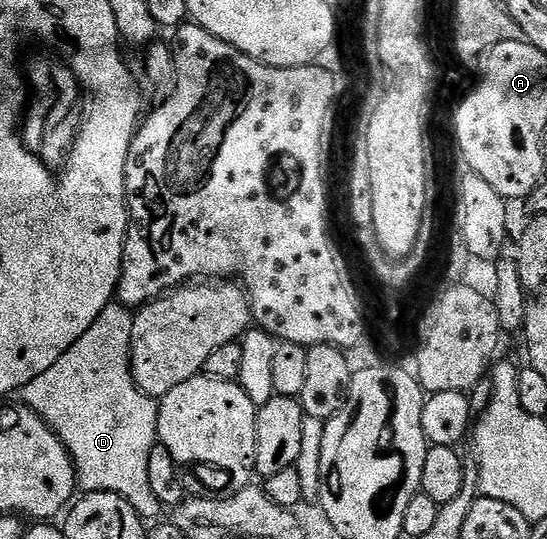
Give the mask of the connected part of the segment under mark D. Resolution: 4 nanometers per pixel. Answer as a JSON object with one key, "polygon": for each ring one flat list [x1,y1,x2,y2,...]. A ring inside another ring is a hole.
{"polygon":[[120,302,106,305,91,329,47,373,27,381,19,399,38,411,65,443,77,467,77,486,82,492,115,493,128,499,142,520,157,521,163,508,151,489,147,461,151,461,151,449,159,443,158,400,144,395,133,379,129,356,133,317,134,312]]}

